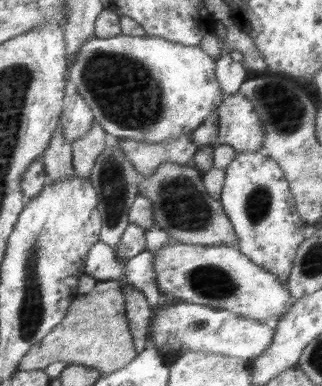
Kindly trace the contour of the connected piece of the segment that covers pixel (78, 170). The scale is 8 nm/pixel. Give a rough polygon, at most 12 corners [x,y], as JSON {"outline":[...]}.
{"outline":[[95,123],[72,142],[76,177],[90,179],[96,158],[111,140]]}

